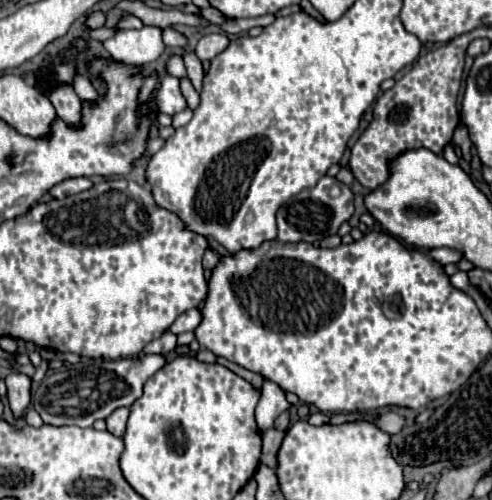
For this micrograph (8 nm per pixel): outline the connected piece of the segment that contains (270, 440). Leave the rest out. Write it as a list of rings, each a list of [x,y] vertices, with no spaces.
[[[267,429],[263,431],[263,455],[261,455],[261,463],[269,465],[269,467],[277,467],[277,451],[281,447],[285,433],[277,431],[277,429]]]

